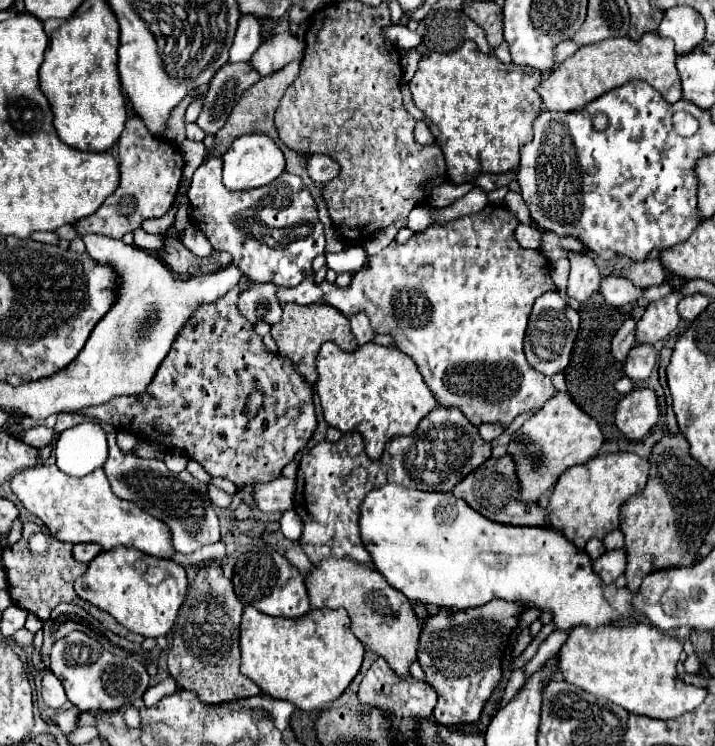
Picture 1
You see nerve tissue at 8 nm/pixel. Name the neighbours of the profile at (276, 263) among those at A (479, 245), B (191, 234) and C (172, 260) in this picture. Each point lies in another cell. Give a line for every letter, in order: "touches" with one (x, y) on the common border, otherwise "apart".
A: touches (297, 285)
B: touches (204, 235)
C: touches (225, 251)

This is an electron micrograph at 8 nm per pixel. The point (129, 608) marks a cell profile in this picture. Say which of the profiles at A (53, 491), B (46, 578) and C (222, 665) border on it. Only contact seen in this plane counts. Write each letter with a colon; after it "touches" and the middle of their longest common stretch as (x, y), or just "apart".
A: touches (139, 550)
B: touches (76, 592)
C: touches (178, 611)

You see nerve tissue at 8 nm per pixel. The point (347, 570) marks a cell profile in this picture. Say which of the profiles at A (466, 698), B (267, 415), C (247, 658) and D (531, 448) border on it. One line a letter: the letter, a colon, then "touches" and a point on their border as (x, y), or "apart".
A: touches (418, 642)
B: apart
C: touches (348, 617)
D: apart

